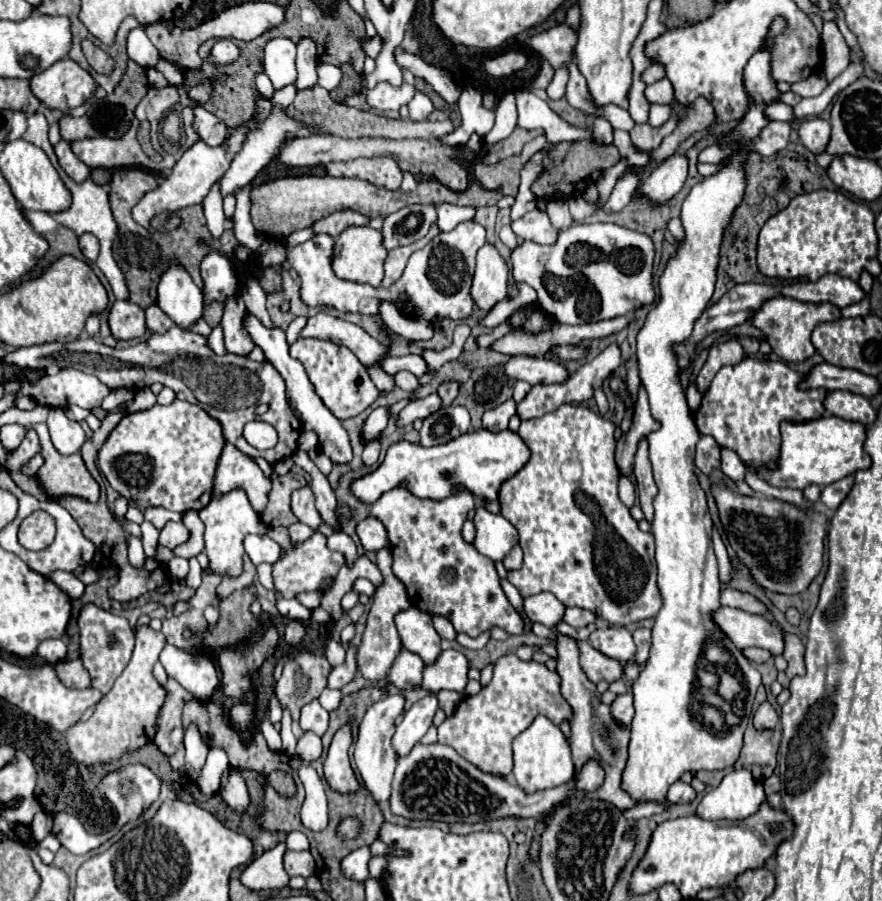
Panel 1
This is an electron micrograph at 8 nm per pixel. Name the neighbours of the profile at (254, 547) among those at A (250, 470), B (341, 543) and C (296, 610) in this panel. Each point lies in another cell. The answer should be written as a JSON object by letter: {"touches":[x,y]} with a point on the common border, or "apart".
{"A":"apart","B":"apart","C":"apart"}

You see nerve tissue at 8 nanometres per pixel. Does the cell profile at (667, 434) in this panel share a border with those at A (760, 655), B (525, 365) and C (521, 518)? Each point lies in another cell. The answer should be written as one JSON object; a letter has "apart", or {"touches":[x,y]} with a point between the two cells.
{"A":{"touches":[746,658]},"B":"apart","C":{"touches":[656,574]}}

